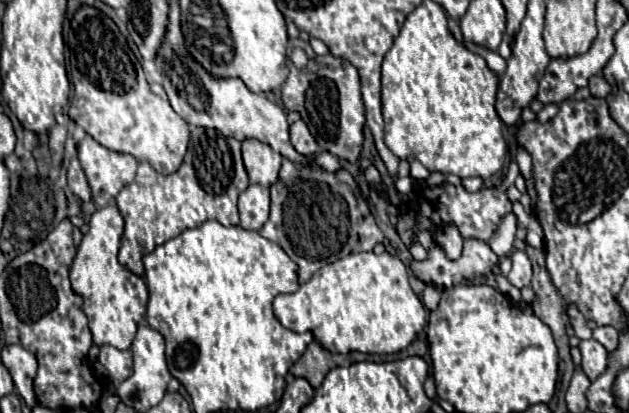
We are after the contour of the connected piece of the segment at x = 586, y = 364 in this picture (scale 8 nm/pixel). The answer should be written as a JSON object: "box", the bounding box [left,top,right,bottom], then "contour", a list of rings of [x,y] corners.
{"box":[579,338,609,380],"contour":[[[595,338],[581,340],[579,350],[581,350],[581,366],[583,366],[583,372],[587,374],[587,378],[595,380],[597,376],[601,376],[603,370],[607,368],[607,360],[609,360],[607,350]]]}

